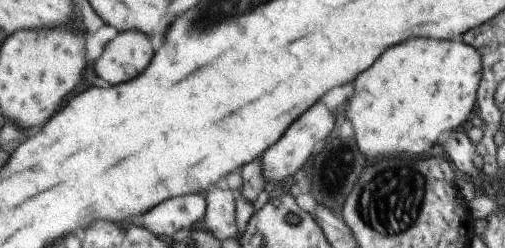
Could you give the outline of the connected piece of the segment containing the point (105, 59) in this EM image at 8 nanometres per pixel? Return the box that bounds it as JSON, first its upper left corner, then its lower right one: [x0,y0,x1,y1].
[95,32,153,84]

